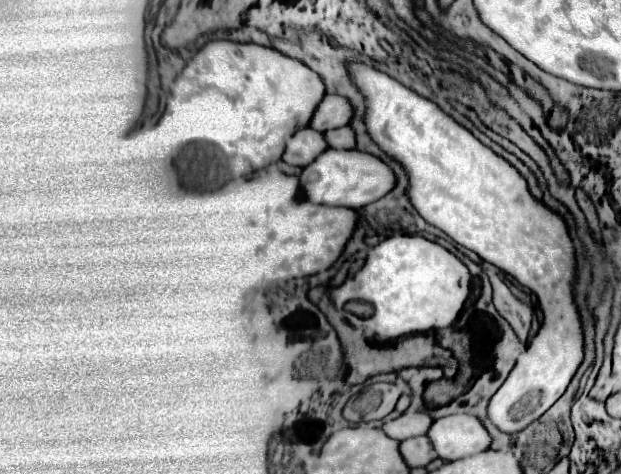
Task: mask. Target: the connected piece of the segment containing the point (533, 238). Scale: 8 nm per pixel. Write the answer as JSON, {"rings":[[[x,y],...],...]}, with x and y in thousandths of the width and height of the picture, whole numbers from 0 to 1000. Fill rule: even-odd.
{"rings":[[[567,133],[564,158],[576,175],[580,192],[593,213],[589,264],[605,302],[631,331],[651,344],[660,365],[657,416],[670,445],[696,475],[712,483],[734,513],[767,530],[776,546],[795,555],[808,572],[821,576],[837,601],[850,605],[876,660],[876,677],[837,745],[828,778],[821,783],[812,812],[789,842],[786,876],[792,892],[812,914],[841,909],[853,888],[866,884],[879,863],[886,863],[911,825],[924,787],[940,757],[940,698],[931,648],[924,639],[924,593],[928,593],[928,530],[905,454],[866,424],[853,403],[847,378],[834,365],[828,348],[799,327],[789,310],[776,306],[750,268],[738,264],[725,243],[718,243],[702,217],[673,205],[667,192],[644,179],[622,154],[599,146],[583,133]]]}

